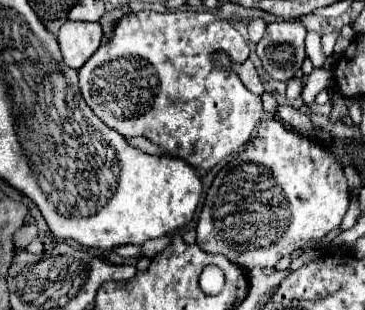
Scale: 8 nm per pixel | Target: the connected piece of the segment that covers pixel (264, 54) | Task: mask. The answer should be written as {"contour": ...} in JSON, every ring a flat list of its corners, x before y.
{"contour":[[275,22,267,26,263,40,257,44,257,56,265,72,279,82,295,76,305,60,305,26,301,22]]}

